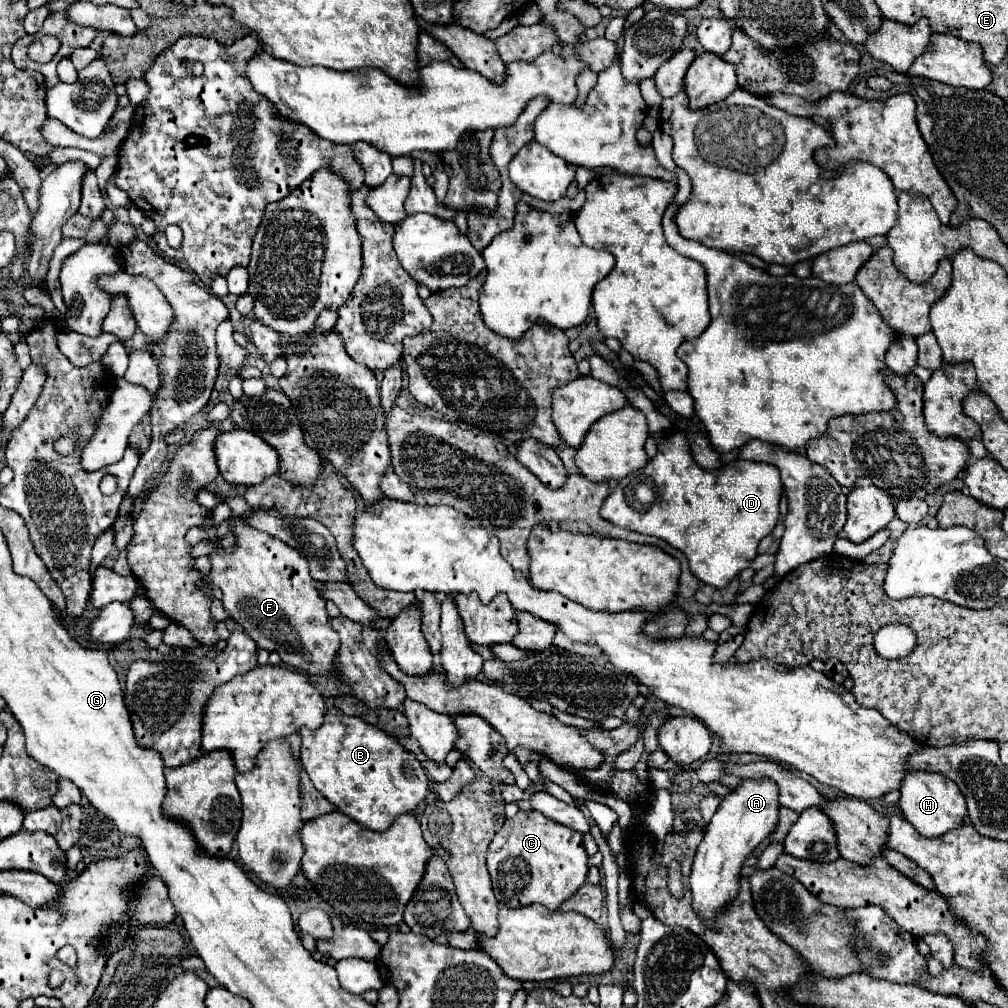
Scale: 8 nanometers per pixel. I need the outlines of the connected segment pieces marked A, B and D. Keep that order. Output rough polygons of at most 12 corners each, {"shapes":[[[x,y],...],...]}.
{"shapes":[[[743,780],[707,824],[689,878],[713,928],[777,820],[777,786]],[[361,718],[299,730],[315,788],[369,830],[423,802],[423,764]],[[667,432],[601,518],[727,586],[779,520],[771,464],[699,468]]]}

